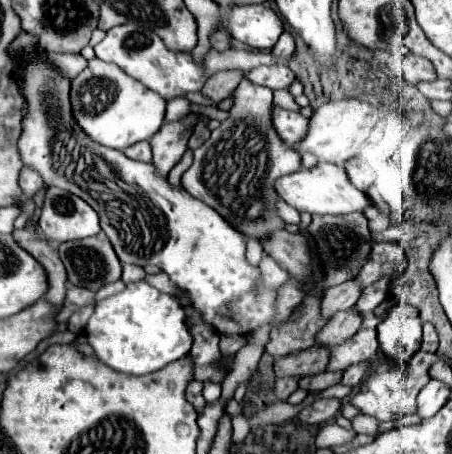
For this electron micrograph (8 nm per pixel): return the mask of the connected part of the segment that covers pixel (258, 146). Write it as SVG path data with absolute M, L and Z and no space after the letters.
M245 74L239 86L231 92L231 98L233 106L229 108L229 118L223 120L197 150L193 150L193 164L183 174L181 184L195 198L217 210L245 238L263 242L271 232L285 228L285 222L277 214L279 196L275 192L275 180L297 172L301 168L301 156L291 146L285 146L271 124L271 88L249 82Z

